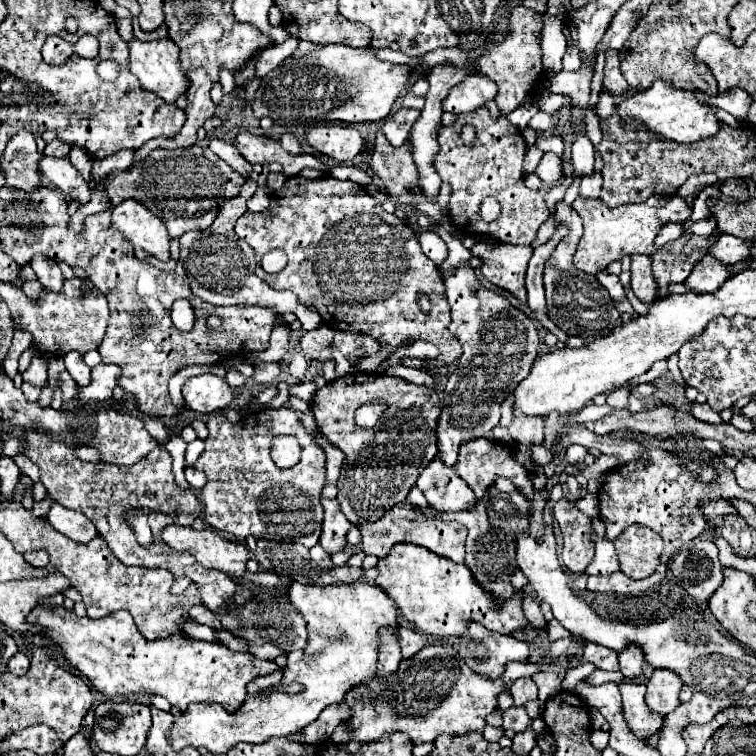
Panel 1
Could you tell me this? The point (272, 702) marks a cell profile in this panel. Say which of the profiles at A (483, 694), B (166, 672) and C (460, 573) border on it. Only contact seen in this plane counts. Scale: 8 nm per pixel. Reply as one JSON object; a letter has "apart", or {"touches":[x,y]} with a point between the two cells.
{"A":{"touches":[358,686]},"B":{"touches":[217,703]},"C":{"touches":[389,597]}}

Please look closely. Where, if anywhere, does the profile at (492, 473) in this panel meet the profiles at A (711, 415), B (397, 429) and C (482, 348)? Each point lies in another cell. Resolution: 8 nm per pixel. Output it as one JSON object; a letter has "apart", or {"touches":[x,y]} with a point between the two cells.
{"A":"apart","B":"apart","C":{"touches":[464,443]}}

